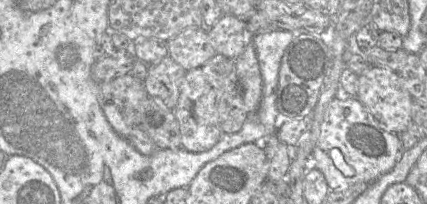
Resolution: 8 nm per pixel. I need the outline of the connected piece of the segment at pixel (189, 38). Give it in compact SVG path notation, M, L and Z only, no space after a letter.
M188 27L167 42L168 55L187 72L207 63L216 51L209 38L209 28Z

